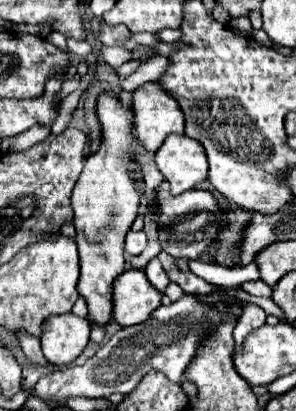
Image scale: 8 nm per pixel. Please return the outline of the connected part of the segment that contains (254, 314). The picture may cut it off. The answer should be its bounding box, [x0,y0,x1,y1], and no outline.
[235,304,267,348]

